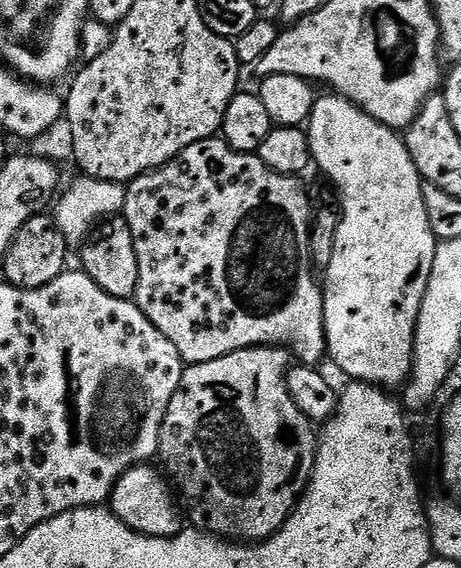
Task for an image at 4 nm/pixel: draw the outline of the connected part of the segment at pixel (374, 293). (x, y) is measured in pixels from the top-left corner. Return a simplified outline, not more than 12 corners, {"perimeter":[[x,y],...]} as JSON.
{"perimeter":[[335,93],[327,358],[399,388],[438,242],[403,138]]}

